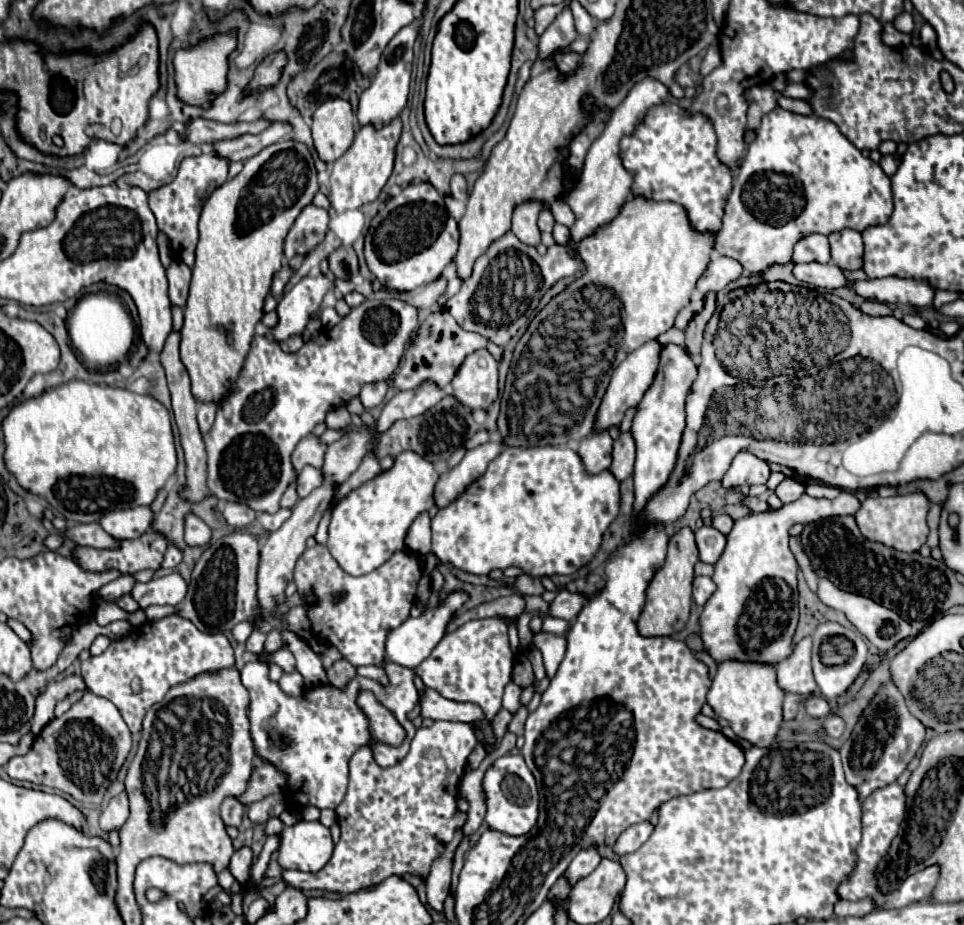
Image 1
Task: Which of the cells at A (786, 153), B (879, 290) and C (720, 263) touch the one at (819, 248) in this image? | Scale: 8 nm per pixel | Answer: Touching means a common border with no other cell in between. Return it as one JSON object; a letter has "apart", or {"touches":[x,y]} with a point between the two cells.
{"A":{"touches":[801,238]},"B":"apart","C":"apart"}

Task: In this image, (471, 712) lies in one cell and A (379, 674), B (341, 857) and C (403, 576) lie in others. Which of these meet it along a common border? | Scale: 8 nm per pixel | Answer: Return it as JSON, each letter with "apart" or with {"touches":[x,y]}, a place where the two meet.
{"A":"apart","B":{"touches":[465,723]},"C":"apart"}

